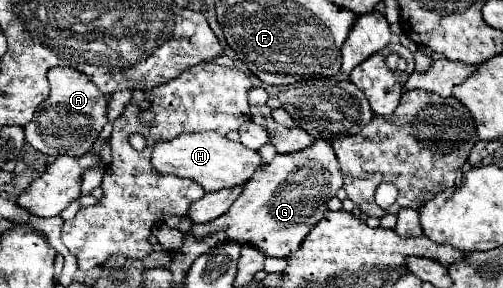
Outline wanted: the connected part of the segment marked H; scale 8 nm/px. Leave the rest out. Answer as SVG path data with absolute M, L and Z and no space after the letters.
M203 131L193 135L179 135L173 141L155 143L151 153L151 165L157 173L193 179L205 189L205 193L213 193L249 181L253 171L263 165L263 161L257 151L251 151L241 143L233 143L215 131Z

